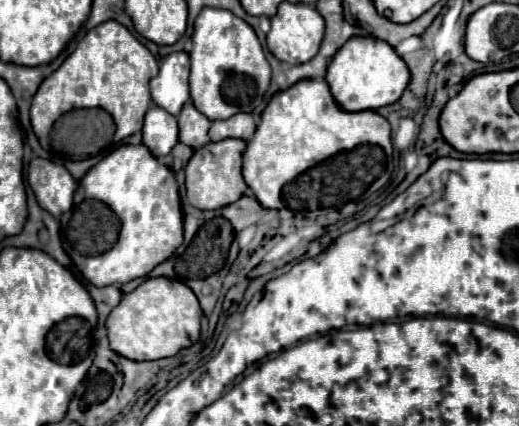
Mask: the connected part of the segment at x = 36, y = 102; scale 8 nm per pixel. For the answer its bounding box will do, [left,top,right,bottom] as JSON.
[30,20,158,150]

